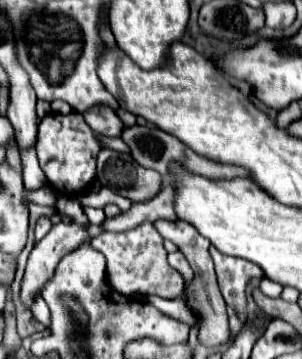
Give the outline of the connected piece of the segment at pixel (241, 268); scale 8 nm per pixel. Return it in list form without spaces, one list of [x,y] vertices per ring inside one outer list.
[[[211,246],[211,258],[215,262],[215,272],[219,280],[221,294],[225,302],[239,312],[239,320],[247,320],[245,312],[245,288],[249,278],[253,276],[263,276],[263,270],[243,258],[233,258],[221,254],[215,246]]]

